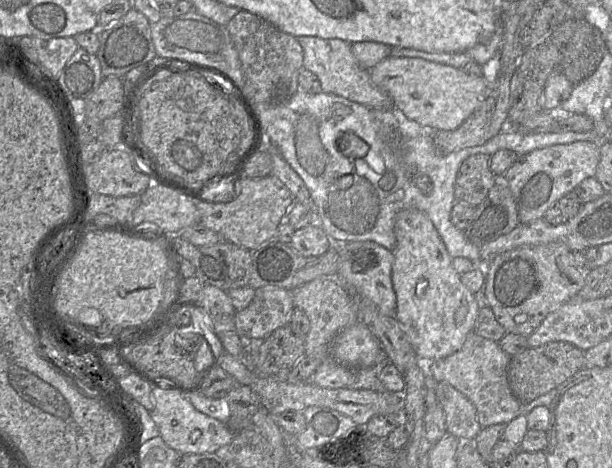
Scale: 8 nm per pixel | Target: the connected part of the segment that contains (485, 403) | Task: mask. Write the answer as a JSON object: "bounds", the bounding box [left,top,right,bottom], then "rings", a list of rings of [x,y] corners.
{"bounds":[426,331,523,428],"rings":[[[471,331],[462,345],[455,353],[426,364],[427,373],[438,382],[446,382],[461,392],[475,406],[477,419],[482,428],[498,423],[509,423],[523,412],[523,406],[510,390],[507,369],[511,356],[504,352],[499,343],[478,335]]]}

